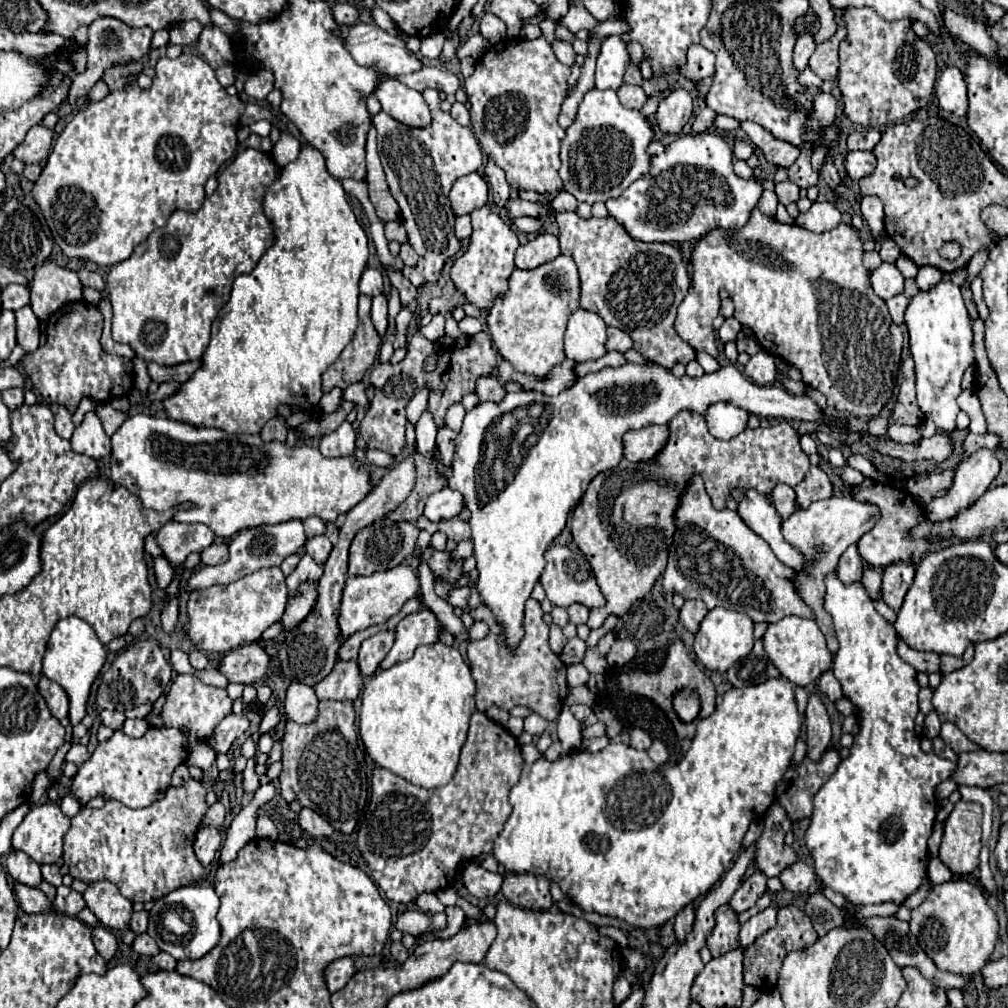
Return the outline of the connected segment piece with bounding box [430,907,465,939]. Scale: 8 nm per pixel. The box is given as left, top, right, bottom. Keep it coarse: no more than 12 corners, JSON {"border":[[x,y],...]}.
{"border":[[447,907],[447,927],[431,932],[433,937],[453,937],[465,921],[465,913],[459,907]]}

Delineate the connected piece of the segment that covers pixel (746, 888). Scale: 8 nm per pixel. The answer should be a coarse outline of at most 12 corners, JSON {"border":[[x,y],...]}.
{"border":[[755,871],[729,901],[743,913],[767,891],[767,875]]}

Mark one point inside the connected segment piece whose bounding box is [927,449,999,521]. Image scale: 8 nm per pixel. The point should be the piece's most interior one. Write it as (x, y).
(973, 475)

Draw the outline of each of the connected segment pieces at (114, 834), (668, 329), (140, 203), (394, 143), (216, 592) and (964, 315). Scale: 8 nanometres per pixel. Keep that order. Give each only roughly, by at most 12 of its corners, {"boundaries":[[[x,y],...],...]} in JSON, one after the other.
{"boundaries":[[[189,779],[149,809],[81,807],[69,875],[133,903],[197,883],[209,809]],[[541,205],[579,267],[579,307],[665,369],[691,285],[679,247]],[[199,55],[89,103],[33,185],[67,257],[111,267],[235,155]],[[423,97],[427,129],[373,115],[377,151],[419,255],[415,287],[459,251],[447,195],[477,171],[473,129]],[[279,567],[189,595],[189,639],[223,653],[281,619]],[[959,285],[919,291],[905,325],[917,405],[949,433],[975,363]]]}

